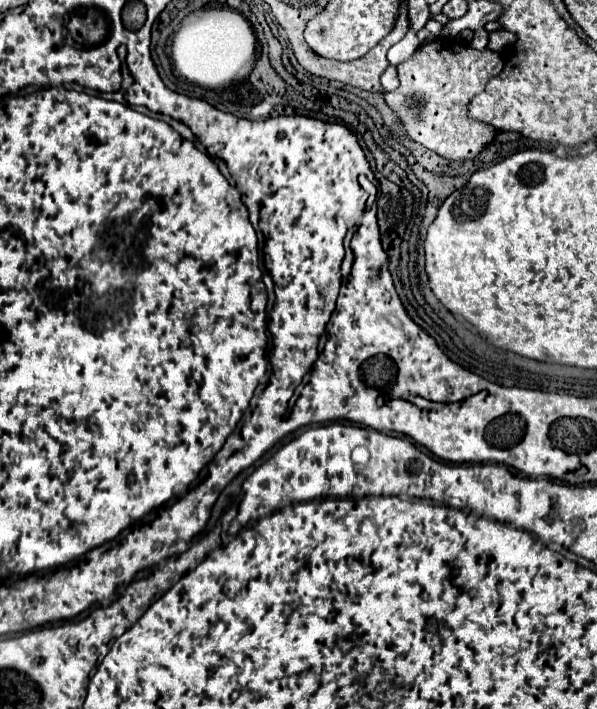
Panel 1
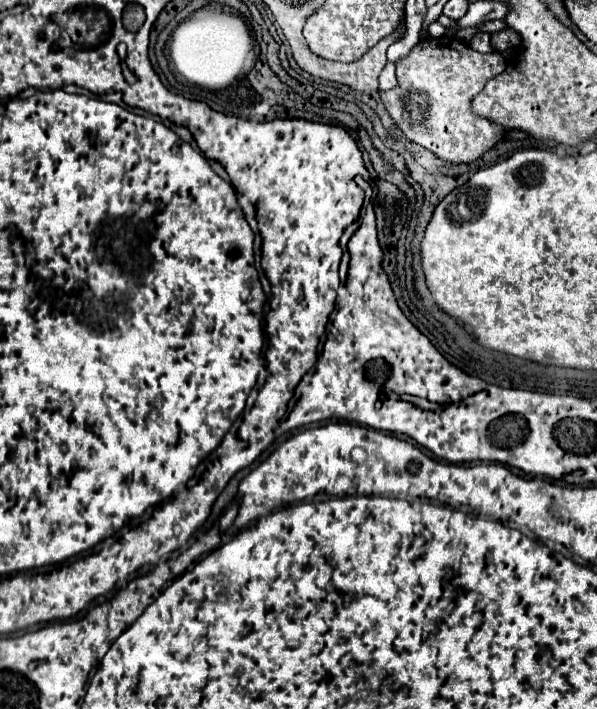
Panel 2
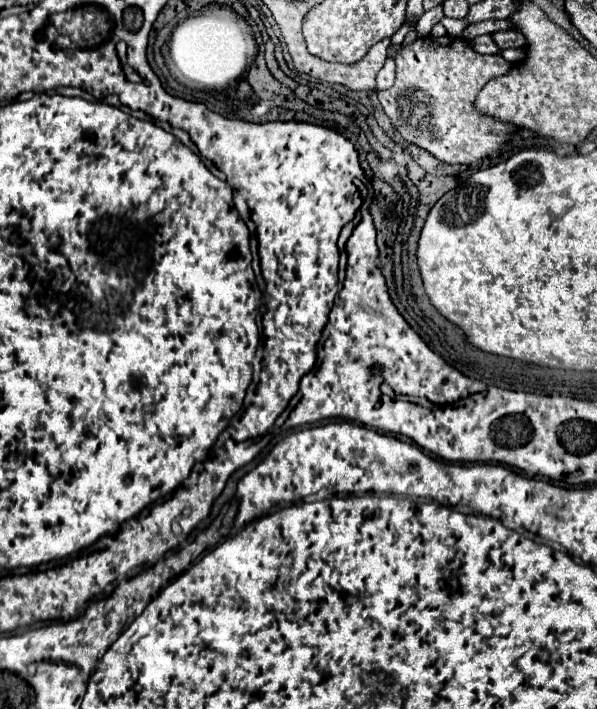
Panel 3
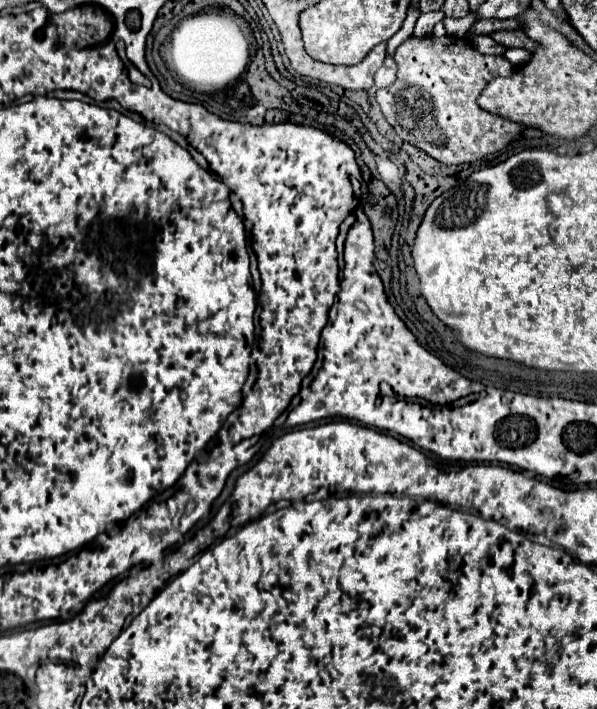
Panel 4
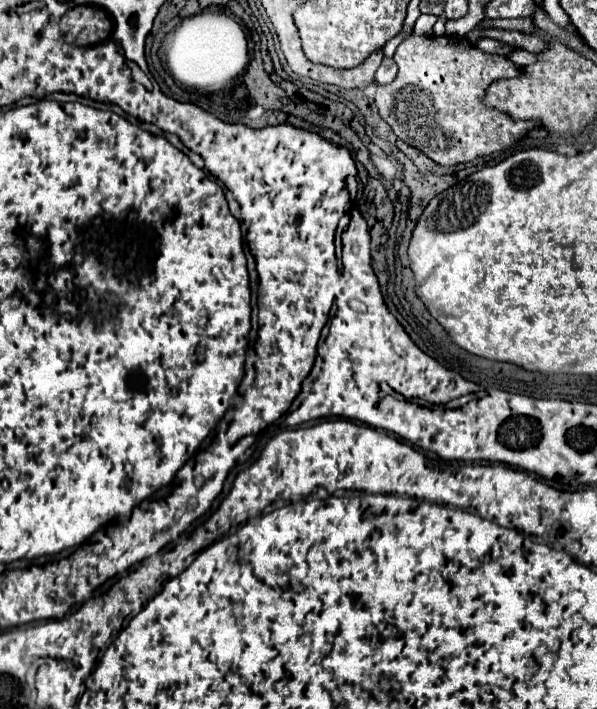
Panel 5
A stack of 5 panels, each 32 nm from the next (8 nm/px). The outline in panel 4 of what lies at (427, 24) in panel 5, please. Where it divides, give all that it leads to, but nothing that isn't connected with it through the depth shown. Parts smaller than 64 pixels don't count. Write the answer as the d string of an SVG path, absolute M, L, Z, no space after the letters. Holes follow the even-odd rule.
M441 10L421 13L415 24L413 35L418 37L430 36L435 24L442 21L444 17L445 15Z

